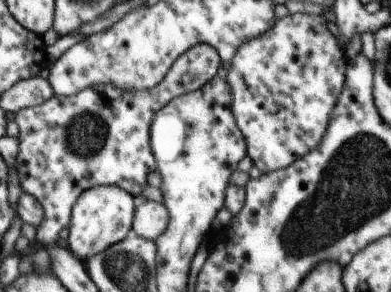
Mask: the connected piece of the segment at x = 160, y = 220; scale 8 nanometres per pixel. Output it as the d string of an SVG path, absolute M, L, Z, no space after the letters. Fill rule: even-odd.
M146 200L136 207L133 230L140 236L153 242L167 230L169 213L162 202Z

